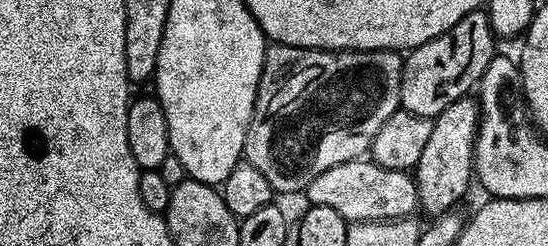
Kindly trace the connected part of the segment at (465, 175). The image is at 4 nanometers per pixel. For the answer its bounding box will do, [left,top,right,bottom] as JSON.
[414,95,480,218]

